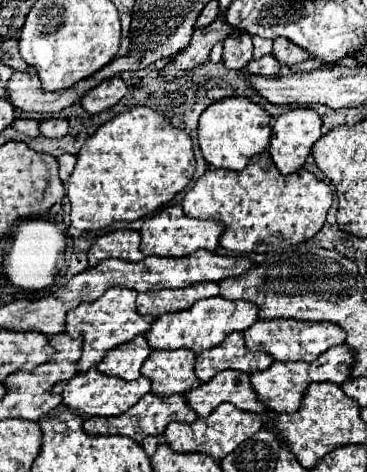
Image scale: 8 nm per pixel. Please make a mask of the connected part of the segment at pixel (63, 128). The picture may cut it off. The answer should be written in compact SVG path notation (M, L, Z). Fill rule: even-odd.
M47 118L47 120L41 120L39 130L47 138L65 136L67 134L67 120L65 118Z

